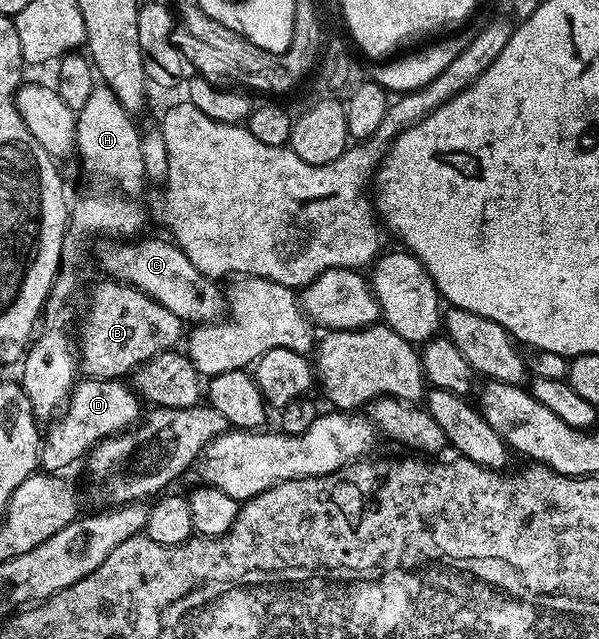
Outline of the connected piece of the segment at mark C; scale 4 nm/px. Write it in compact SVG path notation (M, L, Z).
M158 237L142 240L106 239L99 244L102 246L98 249L98 265L107 278L147 293L184 323L213 323L227 316L228 297L223 290L222 293L218 290L219 282L196 271L192 259L188 259L173 240L161 241Z

